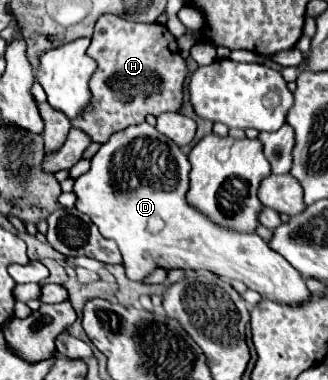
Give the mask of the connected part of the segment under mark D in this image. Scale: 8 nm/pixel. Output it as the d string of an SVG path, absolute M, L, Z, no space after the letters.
M148 122L112 134L90 164L90 170L74 180L76 208L98 226L104 238L118 244L126 278L144 280L156 268L208 270L226 280L240 280L280 304L306 304L312 298L300 272L270 250L258 234L218 228L186 202L188 156Z

